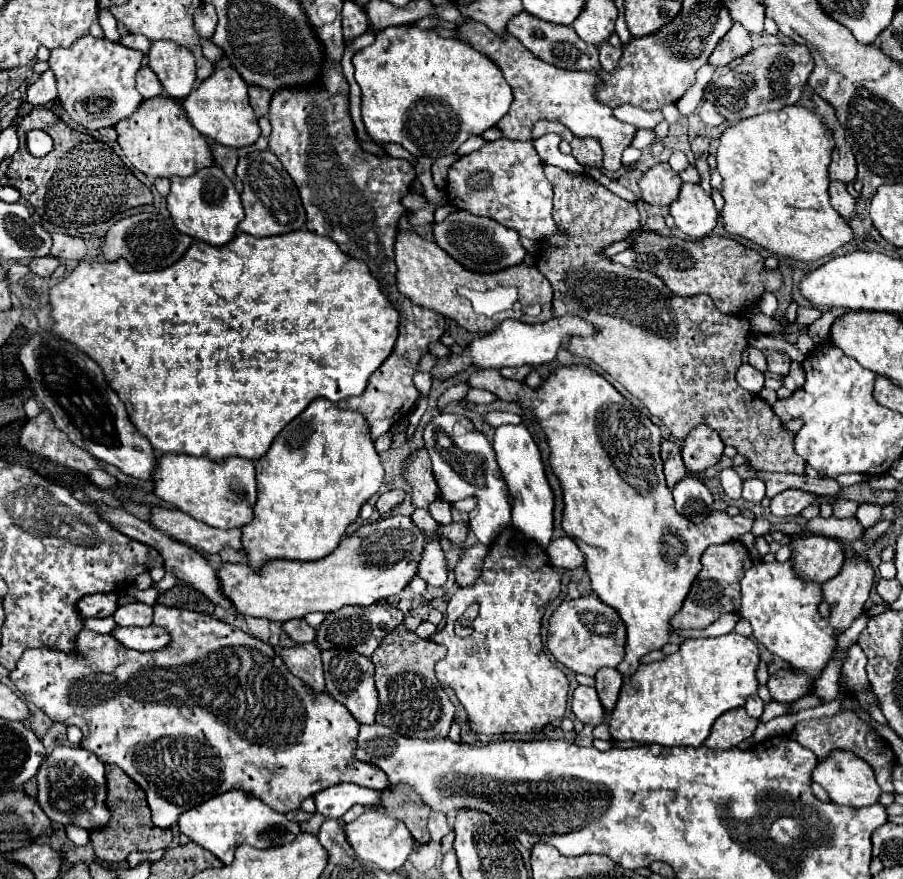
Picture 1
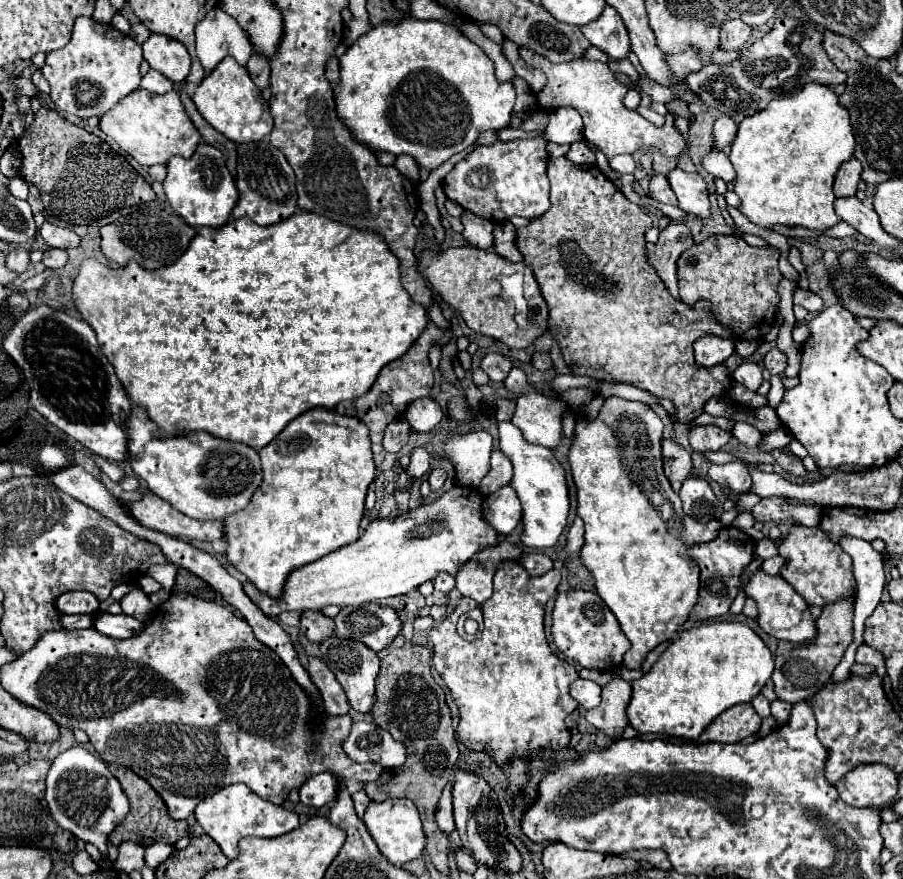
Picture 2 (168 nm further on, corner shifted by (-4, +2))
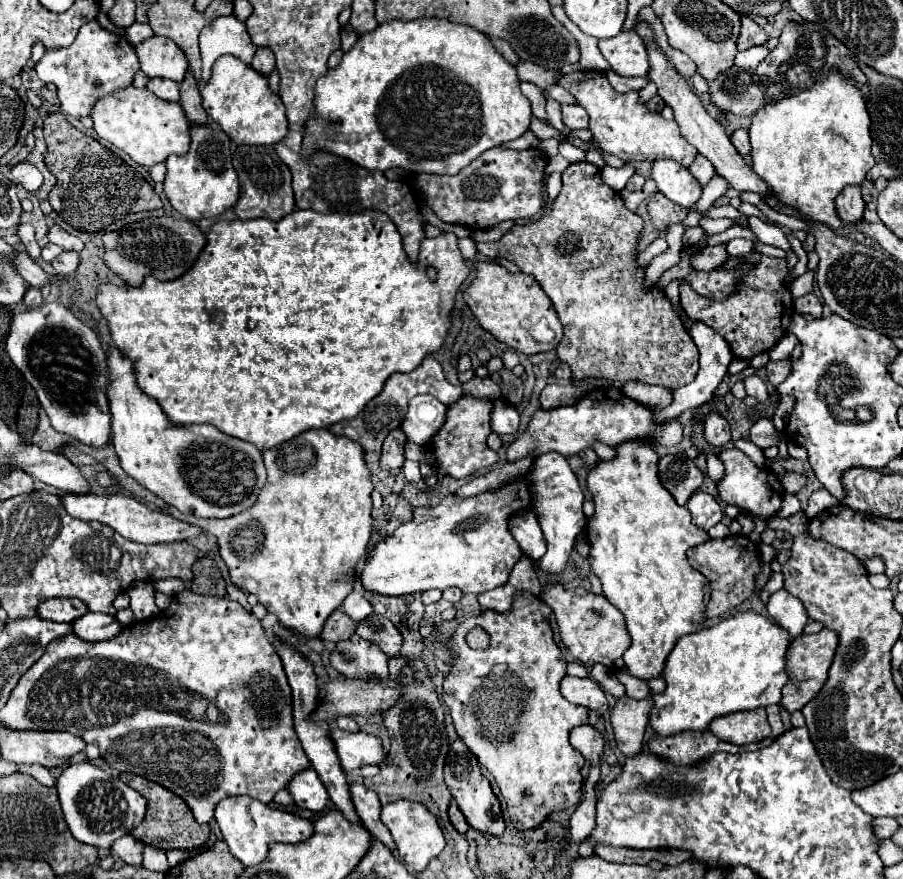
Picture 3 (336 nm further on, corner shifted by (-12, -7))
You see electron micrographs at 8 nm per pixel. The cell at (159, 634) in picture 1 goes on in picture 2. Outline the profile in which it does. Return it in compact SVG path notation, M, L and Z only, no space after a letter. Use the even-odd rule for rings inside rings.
M103 613L97 617L95 629L113 639L131 639L131 637L137 637L145 629L145 625L123 613L121 615L105 615Z

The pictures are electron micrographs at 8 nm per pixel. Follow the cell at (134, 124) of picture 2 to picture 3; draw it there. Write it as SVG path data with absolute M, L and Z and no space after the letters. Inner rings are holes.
M129 84L109 96L97 100L91 108L93 130L99 138L127 152L137 164L151 168L163 162L169 154L185 154L189 150L189 120L179 104L157 98L147 88Z

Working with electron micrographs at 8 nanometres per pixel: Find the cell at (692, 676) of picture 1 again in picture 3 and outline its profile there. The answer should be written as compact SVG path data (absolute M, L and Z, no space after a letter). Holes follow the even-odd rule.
M737 612L735 616L723 618L719 624L711 628L703 628L697 634L681 636L667 658L667 666L663 670L663 678L667 688L663 694L653 694L653 710L649 722L659 736L671 736L685 730L707 730L709 722L717 716L725 716L739 710L755 710L759 706L771 706L781 702L781 688L789 680L785 672L787 648L791 644L791 636L785 628L771 622L769 618L757 612Z

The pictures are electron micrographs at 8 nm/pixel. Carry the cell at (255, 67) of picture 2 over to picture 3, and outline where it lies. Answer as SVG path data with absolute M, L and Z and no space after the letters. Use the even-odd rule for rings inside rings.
M257 48L255 56L253 56L253 62L251 62L253 68L257 68L257 72L269 76L271 70L275 68L275 56L271 52L271 48Z

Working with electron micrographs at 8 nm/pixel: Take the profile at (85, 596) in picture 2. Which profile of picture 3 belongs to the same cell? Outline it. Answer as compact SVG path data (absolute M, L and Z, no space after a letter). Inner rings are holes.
M49 598L37 606L37 616L51 622L73 622L85 612L89 612L85 604L73 598Z

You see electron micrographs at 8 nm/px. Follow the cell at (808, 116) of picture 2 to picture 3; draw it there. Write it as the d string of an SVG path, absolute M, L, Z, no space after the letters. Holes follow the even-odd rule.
M831 68L827 78L815 82L811 88L759 108L753 114L749 136L753 148L753 170L769 184L773 192L773 196L765 202L787 216L803 216L823 222L835 230L841 228L841 220L837 220L835 214L835 196L849 184L861 184L865 174L875 166L869 128L871 118L863 92L857 88L857 80L853 76L845 76L837 68Z

